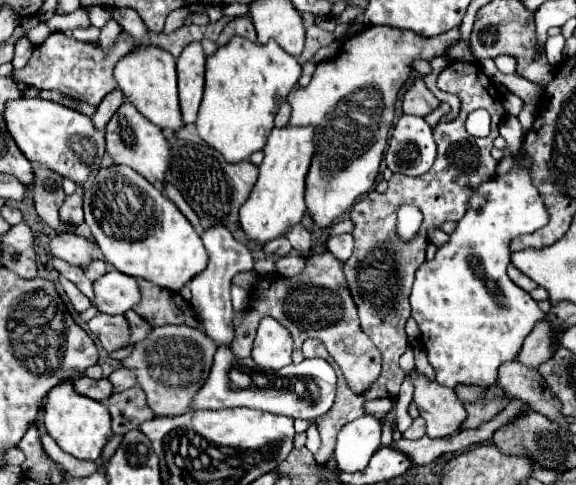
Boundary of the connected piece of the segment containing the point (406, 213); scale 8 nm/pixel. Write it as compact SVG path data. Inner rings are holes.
M402 205L398 209L398 221L396 221L396 233L402 241L412 241L414 235L418 235L422 227L422 211L414 205Z

